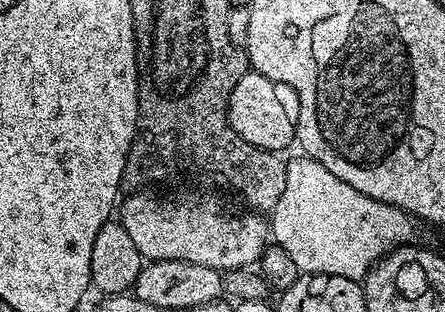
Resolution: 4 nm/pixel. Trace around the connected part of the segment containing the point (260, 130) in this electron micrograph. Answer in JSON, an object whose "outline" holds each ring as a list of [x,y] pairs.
{"outline":[[[250,72],[235,84],[229,97],[229,123],[235,132],[247,144],[255,144],[255,148],[263,148],[274,152],[285,152],[289,145],[294,145],[297,137],[297,121],[299,120],[299,96],[295,88],[282,82],[271,80],[267,76]]]}

